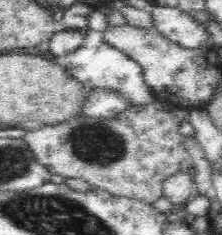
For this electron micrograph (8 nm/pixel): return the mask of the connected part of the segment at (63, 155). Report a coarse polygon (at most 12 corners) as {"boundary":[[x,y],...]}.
{"boundary":[[156,99],[23,139],[52,175],[152,204],[191,174],[191,110]]}

